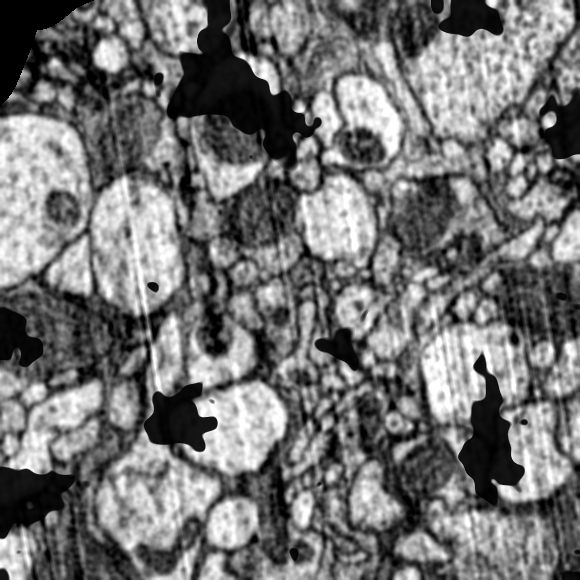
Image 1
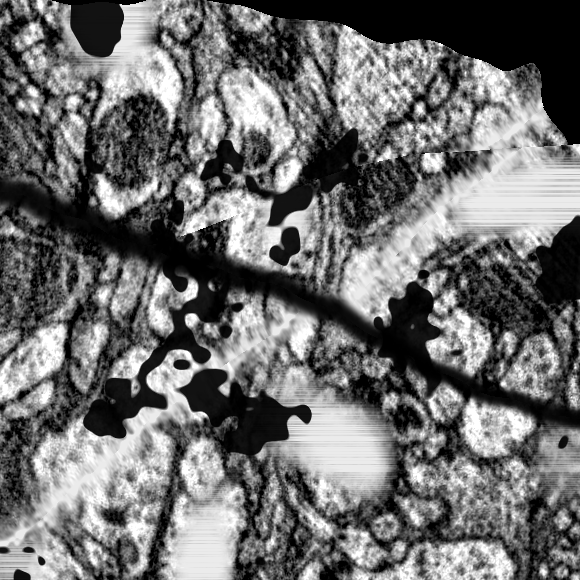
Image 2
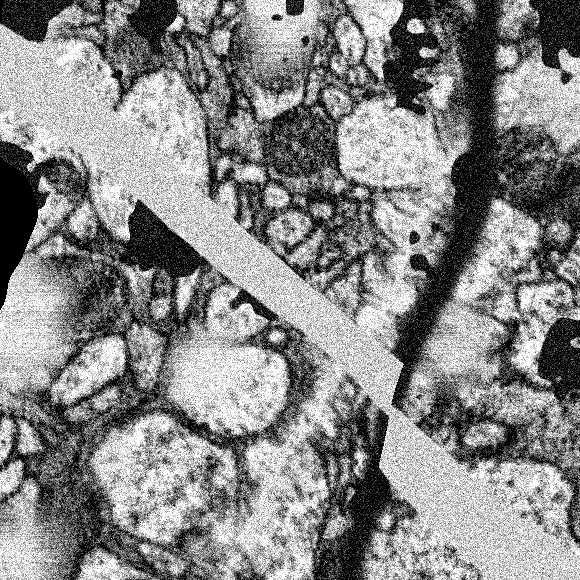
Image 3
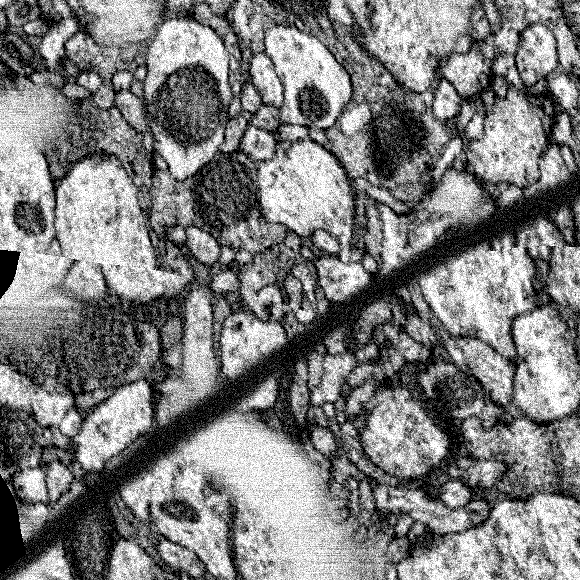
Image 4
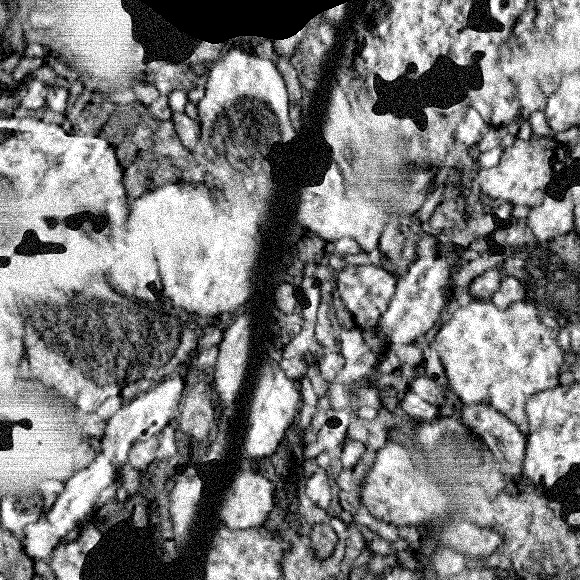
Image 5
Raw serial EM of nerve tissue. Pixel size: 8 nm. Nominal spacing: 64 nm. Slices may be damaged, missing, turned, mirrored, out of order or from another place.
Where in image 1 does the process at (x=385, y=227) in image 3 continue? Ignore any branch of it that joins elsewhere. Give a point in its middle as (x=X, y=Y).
(x=358, y=305)

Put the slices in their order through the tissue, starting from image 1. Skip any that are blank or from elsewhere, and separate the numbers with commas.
1, 5, 4, 2, 3

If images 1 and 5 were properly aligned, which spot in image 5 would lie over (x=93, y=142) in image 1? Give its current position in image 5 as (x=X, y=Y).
(x=127, y=157)

